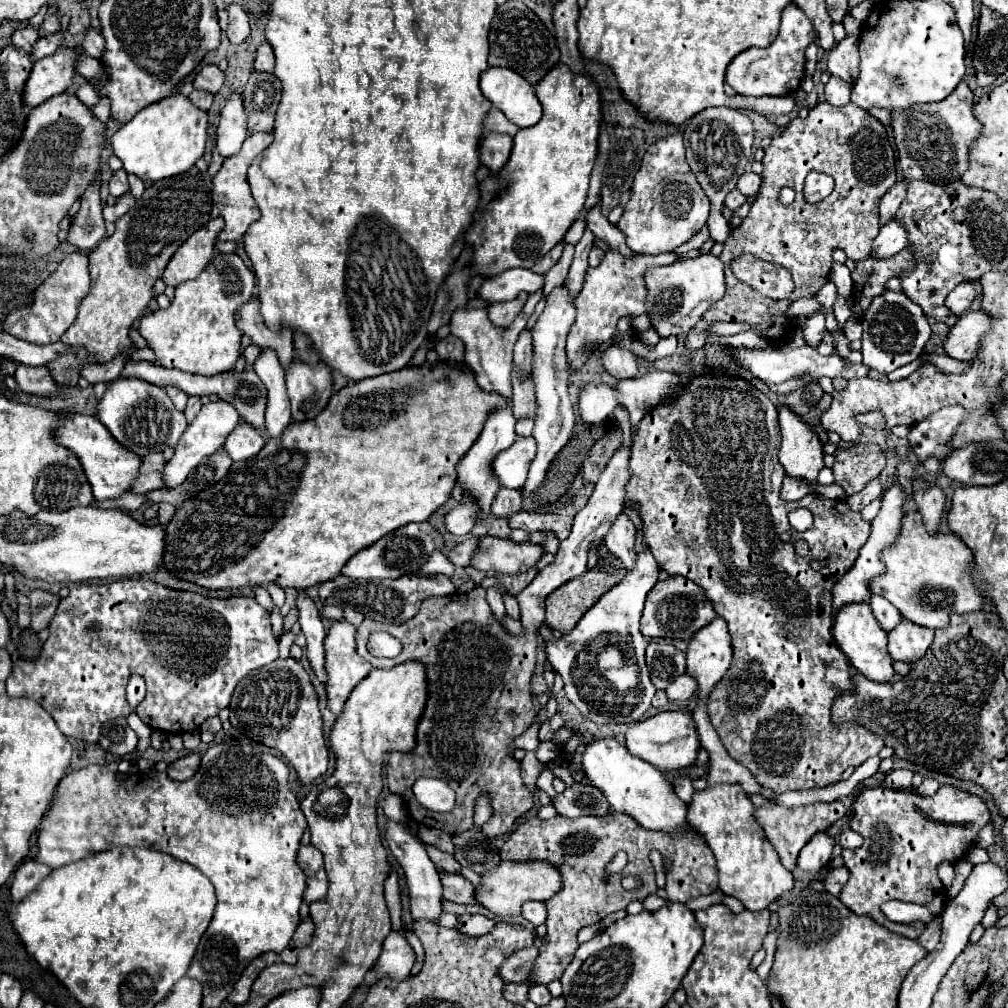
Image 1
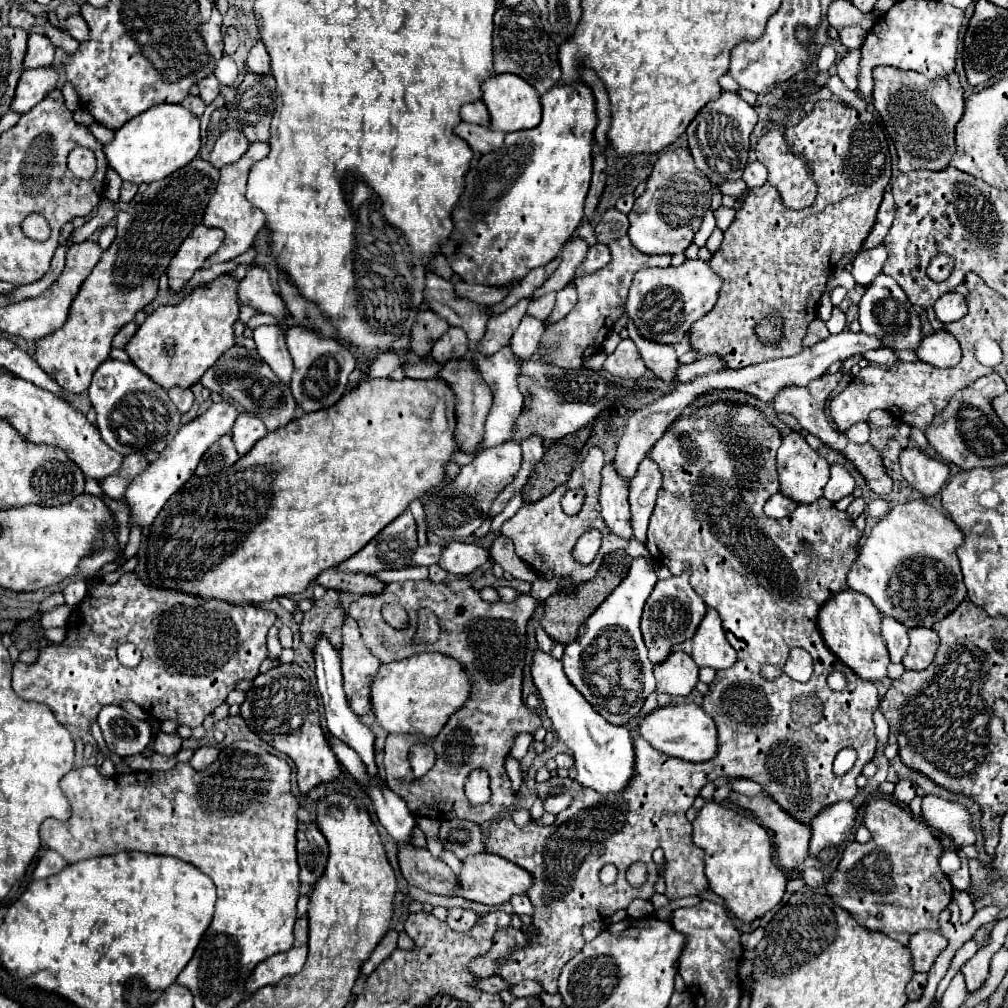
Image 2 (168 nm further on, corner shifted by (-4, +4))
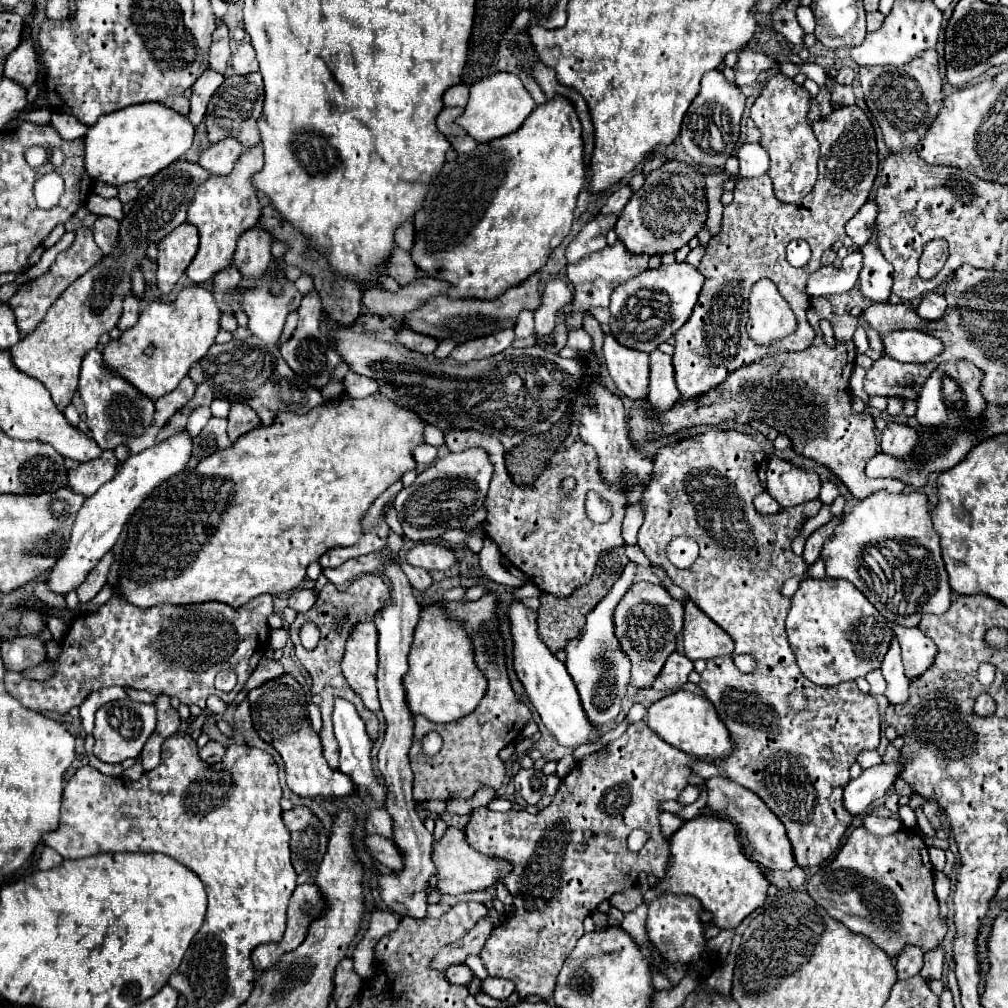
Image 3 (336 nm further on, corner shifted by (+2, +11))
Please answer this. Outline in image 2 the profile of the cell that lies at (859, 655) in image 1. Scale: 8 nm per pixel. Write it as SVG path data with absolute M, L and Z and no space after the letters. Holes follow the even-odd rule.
M843 590L831 596L831 600L823 602L823 608L819 608L819 632L823 636L823 644L831 648L837 660L863 680L875 682L887 676L889 652L881 636L881 614L867 596L855 590Z

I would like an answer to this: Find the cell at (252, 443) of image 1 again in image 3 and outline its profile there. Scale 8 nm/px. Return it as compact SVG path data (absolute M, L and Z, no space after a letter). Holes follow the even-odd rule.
M233 403L231 411L229 411L229 439L237 441L241 435L249 433L251 429L259 427L261 421L257 417L257 413L247 405L247 403Z

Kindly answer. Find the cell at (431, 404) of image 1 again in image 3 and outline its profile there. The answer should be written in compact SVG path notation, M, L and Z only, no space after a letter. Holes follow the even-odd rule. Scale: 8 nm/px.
M343 395L339 399L327 401L303 415L297 413L279 413L271 425L261 425L245 437L239 437L229 449L217 451L205 459L199 461L195 469L185 469L185 473L177 473L173 481L165 481L141 509L137 509L137 515L133 515L133 521L129 521L127 527L127 541L123 547L121 557L121 569L119 569L119 593L133 605L141 605L145 609L147 605L161 605L161 603L173 603L173 605L189 605L189 603L205 603L205 601L221 601L231 607L241 607L247 601L251 601L257 595L269 593L287 593L301 585L305 579L305 569L309 563L319 561L323 553L335 547L355 545L363 537L363 525L361 519L373 505L373 501L395 481L399 481L407 471L417 469L417 461L413 457L413 449L423 445L423 431L427 423L411 409L403 409L395 405L393 401L381 401L377 397L363 397L355 399L349 395Z

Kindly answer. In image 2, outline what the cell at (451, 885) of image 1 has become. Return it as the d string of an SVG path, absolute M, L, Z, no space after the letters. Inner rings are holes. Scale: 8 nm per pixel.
M397 844L397 860L399 860L399 868L401 868L401 874L403 878L411 884L411 886L417 886L421 890L427 890L427 892L433 892L433 894L449 894L451 890L459 890L459 882L457 882L457 876L451 872L451 868L441 862L439 858L431 856L427 848L415 848L411 844Z

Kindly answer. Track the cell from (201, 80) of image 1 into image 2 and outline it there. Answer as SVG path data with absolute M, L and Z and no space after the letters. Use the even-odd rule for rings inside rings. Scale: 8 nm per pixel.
M211 74L211 76L207 76L205 80L201 80L199 82L199 90L201 90L201 100L205 100L205 104L211 104L215 98L217 98L217 94L219 94L219 82L217 82L217 78Z

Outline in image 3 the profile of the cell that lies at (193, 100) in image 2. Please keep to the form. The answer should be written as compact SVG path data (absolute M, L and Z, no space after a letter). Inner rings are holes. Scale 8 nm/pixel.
M167 97L165 99L165 105L167 107L171 107L171 109L175 109L177 113L181 113L181 115L189 115L189 99L187 97Z

